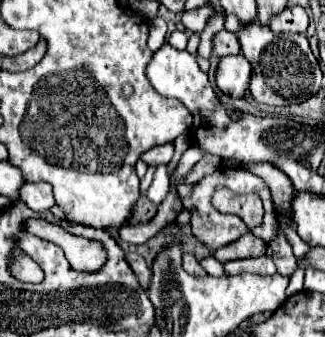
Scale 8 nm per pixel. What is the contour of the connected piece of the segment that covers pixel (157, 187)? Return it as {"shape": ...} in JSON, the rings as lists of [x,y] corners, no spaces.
{"shape":[[[168,164],[156,168],[152,184],[146,192],[146,197],[157,207],[162,203],[169,191],[170,180],[167,173]]]}

